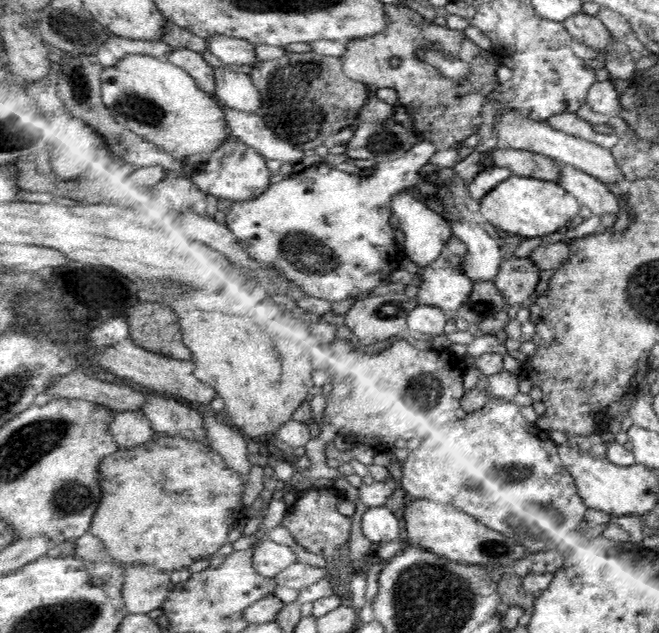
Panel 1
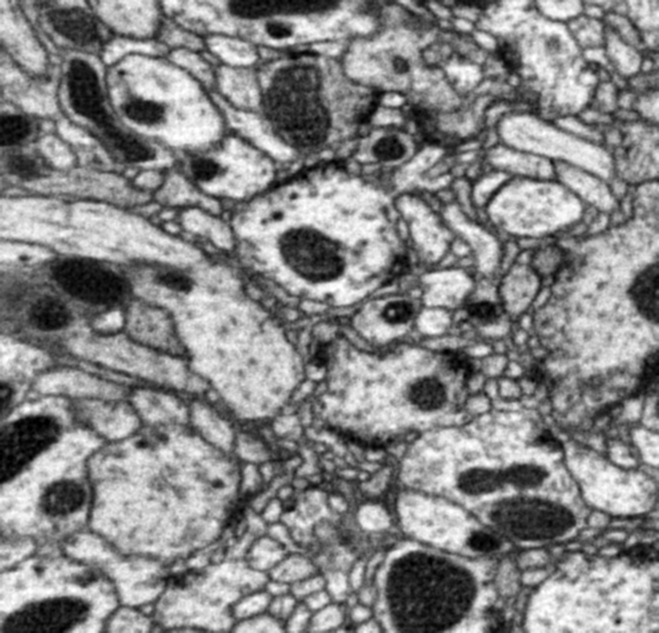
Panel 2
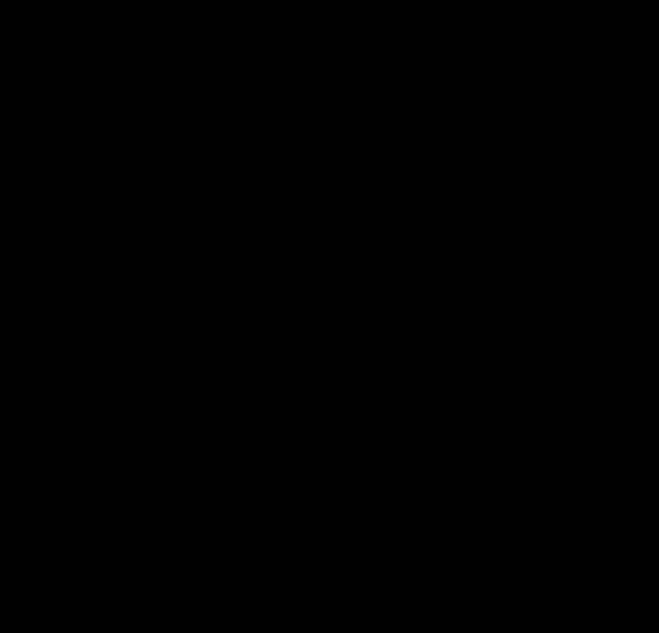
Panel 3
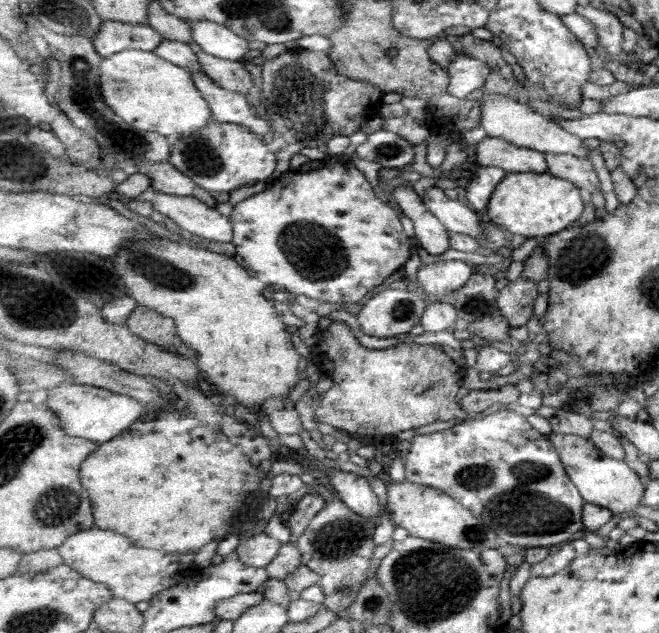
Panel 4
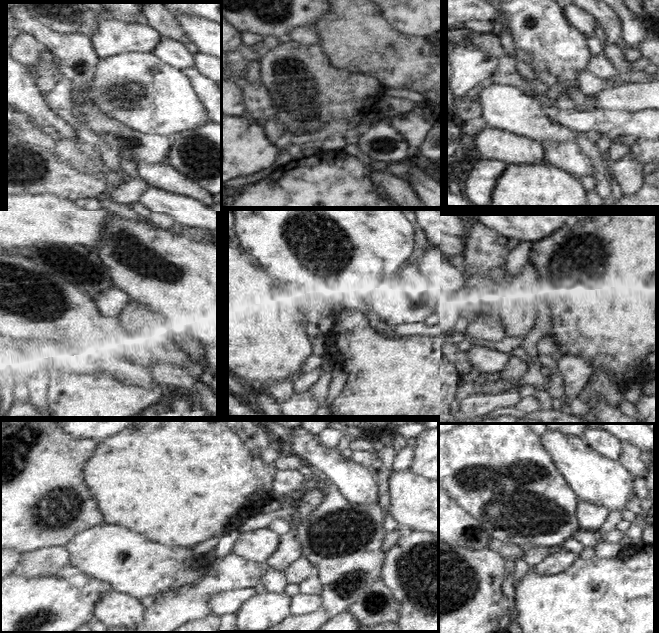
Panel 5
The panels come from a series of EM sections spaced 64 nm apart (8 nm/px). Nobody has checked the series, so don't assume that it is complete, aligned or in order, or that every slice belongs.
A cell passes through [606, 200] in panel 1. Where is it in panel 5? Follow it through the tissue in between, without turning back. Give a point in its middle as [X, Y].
[569, 155]

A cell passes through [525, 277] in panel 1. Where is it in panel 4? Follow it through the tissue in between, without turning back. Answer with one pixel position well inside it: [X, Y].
[516, 299]

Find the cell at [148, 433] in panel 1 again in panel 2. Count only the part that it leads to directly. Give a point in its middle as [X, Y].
[116, 422]

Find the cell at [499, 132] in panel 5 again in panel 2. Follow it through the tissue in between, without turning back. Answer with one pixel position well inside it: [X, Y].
[521, 164]

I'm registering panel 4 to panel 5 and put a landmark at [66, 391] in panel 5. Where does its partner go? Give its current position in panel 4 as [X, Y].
[65, 399]

